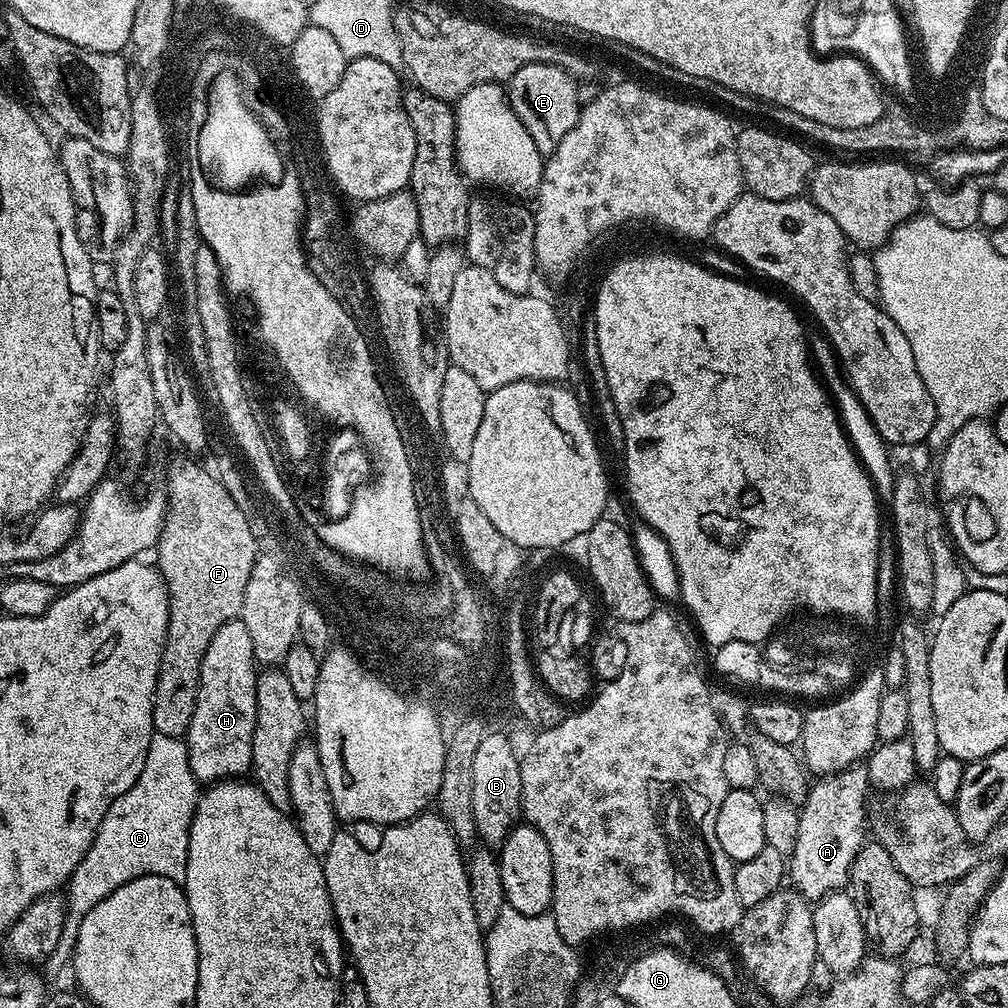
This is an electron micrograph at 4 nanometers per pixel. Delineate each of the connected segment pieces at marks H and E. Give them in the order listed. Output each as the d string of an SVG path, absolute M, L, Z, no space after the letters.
M240 618L226 622L210 638L210 646L206 646L198 698L186 737L192 777L201 785L240 778L251 769L257 675L258 663L246 623Z
M557 64L522 66L522 70L518 70L518 74L507 81L506 91L510 106L514 110L518 122L526 128L526 134L530 134L530 138L534 138L534 146L538 146L541 156L545 158L552 156L554 150L558 150L558 142L562 142L562 138L566 138L566 134L570 134L574 122L578 120L582 99L580 100L580 92L576 89L576 84L578 84L577 77L570 75L565 68L559 68Z

